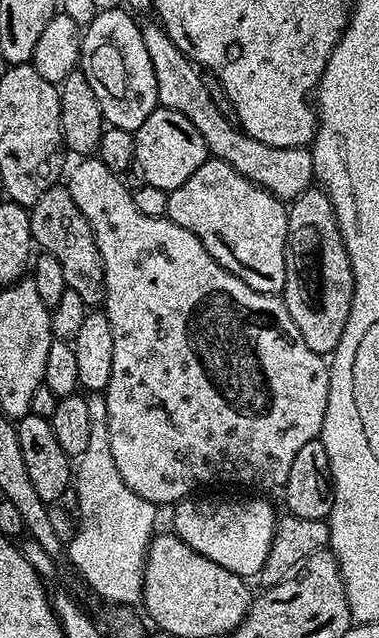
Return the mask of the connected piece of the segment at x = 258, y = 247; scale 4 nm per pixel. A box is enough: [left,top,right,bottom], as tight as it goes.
[167,157,288,295]

